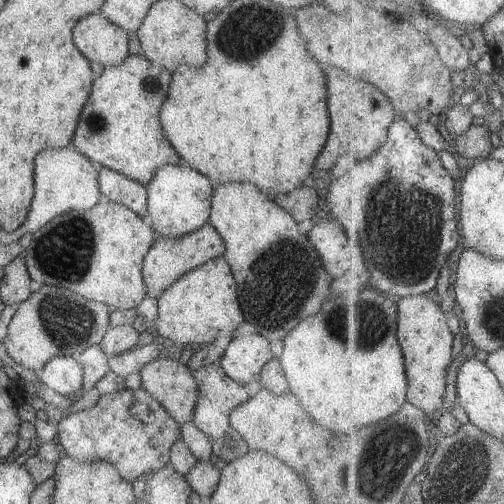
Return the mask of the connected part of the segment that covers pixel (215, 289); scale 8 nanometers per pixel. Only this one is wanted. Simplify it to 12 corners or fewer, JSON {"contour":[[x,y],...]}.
{"contour":[[223,255],[158,296],[153,328],[199,348],[244,321]]}

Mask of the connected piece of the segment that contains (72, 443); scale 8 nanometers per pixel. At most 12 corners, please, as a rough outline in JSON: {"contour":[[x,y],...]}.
{"contour":[[143,388],[100,394],[57,424],[78,463],[121,478],[170,462],[180,425]]}

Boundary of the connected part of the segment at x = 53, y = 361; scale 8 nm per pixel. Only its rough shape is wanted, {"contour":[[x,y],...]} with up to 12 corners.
{"contour":[[70,356],[50,358],[37,374],[67,397],[81,388],[81,364]]}

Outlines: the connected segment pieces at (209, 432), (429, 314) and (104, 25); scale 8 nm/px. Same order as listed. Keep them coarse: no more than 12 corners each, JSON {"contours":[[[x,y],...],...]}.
{"contours":[[[217,364],[192,371],[191,421],[226,463],[247,443],[228,421],[248,399]],[[433,295],[398,300],[407,401],[440,411],[453,332]],[[100,12],[79,19],[73,44],[87,60],[116,65],[127,32]]]}

